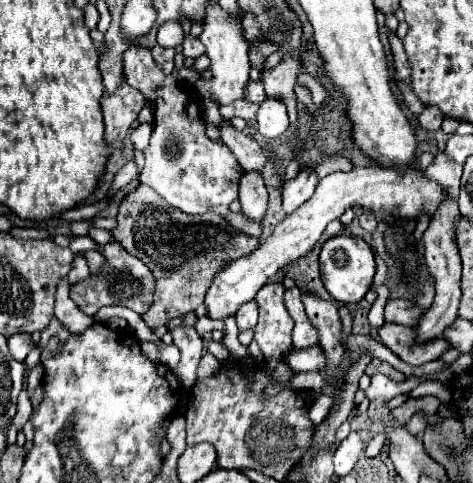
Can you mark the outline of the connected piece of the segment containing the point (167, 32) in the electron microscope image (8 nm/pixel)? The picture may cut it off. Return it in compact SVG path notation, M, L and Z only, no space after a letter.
M164 23L158 29L158 45L160 47L176 47L178 43L182 43L184 39L184 31L178 23Z

